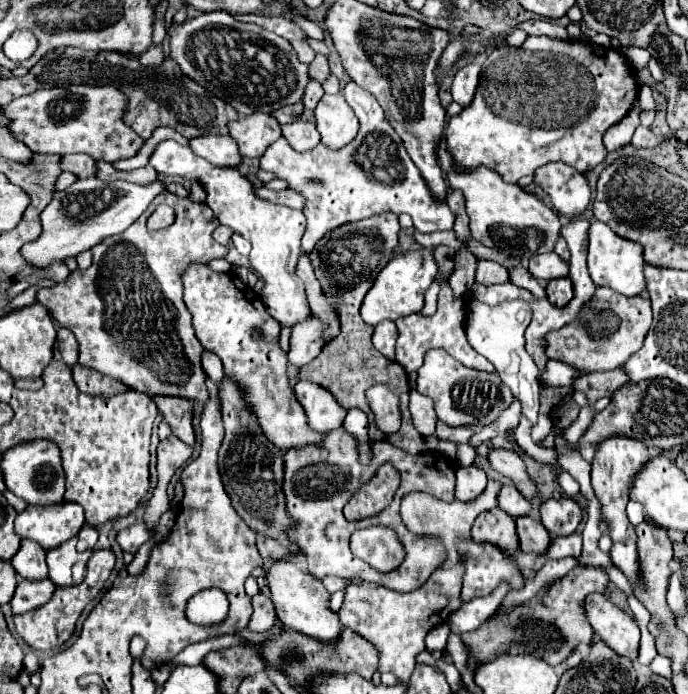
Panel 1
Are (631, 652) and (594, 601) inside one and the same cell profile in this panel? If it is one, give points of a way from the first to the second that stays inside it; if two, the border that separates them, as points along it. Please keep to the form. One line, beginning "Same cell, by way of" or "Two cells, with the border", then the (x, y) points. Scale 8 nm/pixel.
Same cell, by way of (631, 633)

